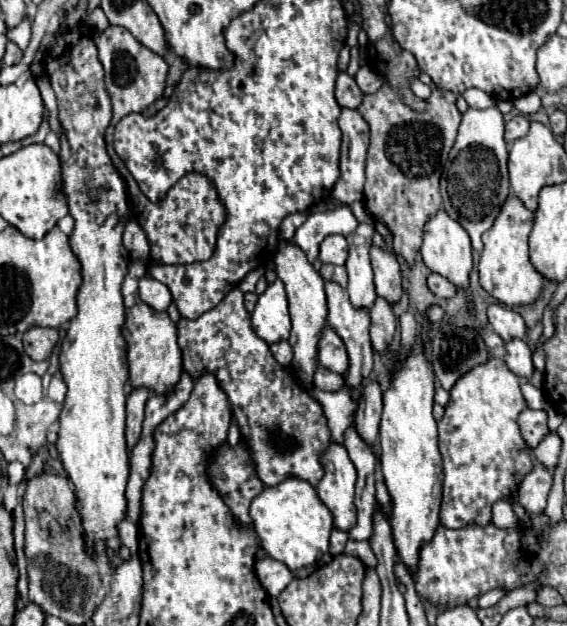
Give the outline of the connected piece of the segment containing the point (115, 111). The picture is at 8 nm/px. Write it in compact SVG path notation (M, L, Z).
M108 25L96 39L96 47L98 47L98 59L104 65L104 83L106 83L106 91L110 95L112 101L112 121L110 127L106 129L106 149L110 159L114 161L118 173L122 177L128 175L126 165L122 163L122 159L116 155L114 147L112 147L112 133L114 133L114 125L128 113L140 113L144 111L148 105L152 105L156 99L160 99L164 95L164 87L166 87L166 73L168 73L168 65L166 61L152 53L150 49L146 49L144 45L140 45L132 33L124 27L116 27L116 25Z

